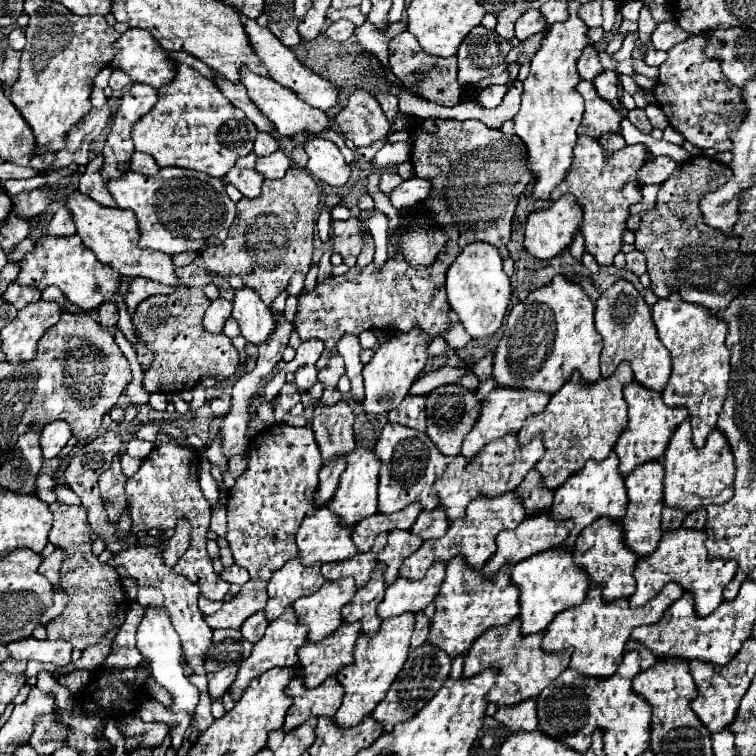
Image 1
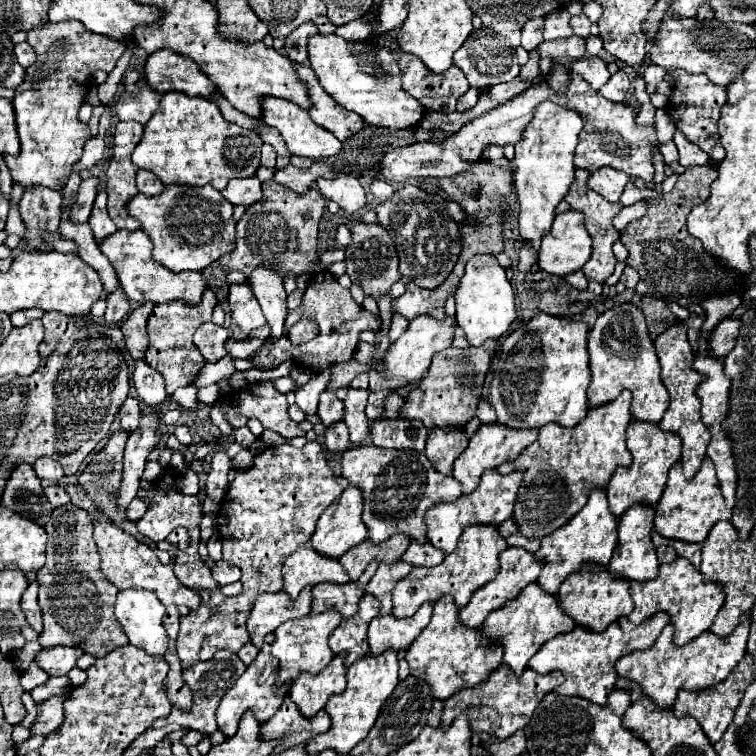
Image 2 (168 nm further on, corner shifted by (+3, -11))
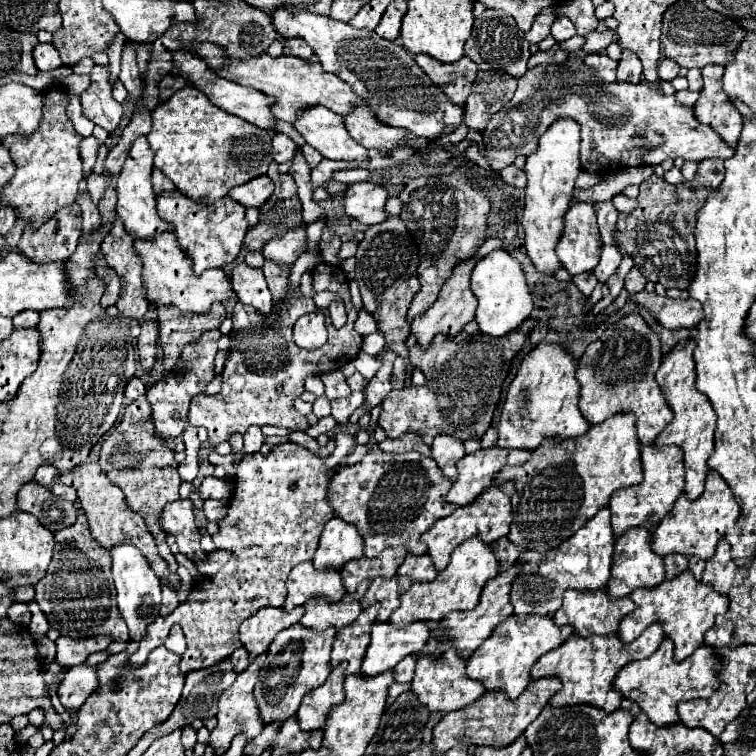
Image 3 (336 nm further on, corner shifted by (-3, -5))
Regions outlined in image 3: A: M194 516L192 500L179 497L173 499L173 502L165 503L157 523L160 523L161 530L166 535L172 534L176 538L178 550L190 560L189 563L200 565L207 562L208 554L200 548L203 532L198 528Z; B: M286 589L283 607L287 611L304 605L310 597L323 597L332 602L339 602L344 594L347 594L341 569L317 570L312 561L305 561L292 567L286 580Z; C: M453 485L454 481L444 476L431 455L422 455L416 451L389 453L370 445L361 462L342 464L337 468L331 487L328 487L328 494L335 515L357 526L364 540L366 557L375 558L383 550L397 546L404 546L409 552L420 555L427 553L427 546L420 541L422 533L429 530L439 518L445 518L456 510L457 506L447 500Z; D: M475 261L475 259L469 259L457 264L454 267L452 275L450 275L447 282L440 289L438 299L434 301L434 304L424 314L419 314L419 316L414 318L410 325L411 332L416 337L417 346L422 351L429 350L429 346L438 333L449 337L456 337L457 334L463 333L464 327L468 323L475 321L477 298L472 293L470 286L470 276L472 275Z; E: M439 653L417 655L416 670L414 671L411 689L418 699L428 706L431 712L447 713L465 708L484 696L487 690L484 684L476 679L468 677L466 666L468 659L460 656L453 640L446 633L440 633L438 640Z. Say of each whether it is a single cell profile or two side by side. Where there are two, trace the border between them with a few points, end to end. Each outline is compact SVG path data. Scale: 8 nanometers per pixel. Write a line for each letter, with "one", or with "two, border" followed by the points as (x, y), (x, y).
A: one
B: one
C: one
D: one
E: one

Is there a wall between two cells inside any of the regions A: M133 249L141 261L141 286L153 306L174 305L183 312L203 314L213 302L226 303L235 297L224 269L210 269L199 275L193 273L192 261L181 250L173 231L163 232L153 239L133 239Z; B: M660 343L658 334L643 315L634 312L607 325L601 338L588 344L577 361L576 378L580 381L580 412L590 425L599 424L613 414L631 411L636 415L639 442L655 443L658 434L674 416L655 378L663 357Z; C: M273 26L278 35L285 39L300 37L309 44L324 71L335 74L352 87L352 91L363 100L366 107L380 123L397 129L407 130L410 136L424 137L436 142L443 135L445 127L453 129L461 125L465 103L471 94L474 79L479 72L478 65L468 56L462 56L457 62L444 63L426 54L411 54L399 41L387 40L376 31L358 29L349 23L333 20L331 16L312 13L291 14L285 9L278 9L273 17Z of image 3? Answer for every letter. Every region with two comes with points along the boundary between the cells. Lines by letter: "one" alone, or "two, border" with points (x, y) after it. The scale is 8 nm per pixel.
A: one
B: one
C: two, border (415, 55), (415, 63), (448, 99), (454, 103), (464, 105)

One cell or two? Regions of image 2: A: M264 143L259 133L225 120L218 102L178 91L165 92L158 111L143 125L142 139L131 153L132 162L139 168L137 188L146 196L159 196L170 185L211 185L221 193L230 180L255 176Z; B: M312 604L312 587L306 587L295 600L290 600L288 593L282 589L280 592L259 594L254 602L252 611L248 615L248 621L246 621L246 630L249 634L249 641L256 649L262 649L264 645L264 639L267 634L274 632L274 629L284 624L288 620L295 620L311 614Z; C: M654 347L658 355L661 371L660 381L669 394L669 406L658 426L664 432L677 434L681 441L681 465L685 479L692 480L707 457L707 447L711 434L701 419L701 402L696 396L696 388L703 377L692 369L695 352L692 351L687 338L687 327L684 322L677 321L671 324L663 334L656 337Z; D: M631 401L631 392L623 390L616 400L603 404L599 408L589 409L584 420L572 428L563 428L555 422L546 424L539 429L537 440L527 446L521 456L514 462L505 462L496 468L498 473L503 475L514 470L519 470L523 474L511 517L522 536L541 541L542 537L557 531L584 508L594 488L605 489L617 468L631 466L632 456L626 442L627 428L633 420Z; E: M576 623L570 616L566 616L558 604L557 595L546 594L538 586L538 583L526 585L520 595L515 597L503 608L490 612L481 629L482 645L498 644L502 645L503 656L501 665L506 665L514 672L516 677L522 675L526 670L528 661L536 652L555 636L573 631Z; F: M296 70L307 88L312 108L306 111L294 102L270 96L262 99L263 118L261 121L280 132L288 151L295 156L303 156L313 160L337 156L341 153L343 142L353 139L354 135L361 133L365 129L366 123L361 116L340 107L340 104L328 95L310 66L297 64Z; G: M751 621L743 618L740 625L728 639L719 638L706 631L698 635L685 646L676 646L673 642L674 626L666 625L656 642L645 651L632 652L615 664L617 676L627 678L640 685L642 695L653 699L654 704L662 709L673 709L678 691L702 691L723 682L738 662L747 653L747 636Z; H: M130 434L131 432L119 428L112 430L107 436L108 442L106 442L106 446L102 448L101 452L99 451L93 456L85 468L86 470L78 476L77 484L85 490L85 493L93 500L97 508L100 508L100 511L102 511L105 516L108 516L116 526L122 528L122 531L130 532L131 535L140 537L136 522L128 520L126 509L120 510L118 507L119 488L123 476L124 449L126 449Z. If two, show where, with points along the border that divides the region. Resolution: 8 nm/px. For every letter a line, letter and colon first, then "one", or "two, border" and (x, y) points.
A: two, border (139, 169), (151, 171), (165, 185)
B: one
C: one
D: one
E: one
F: two, border (308, 111), (309, 116), (316, 123), (330, 131), (342, 143)
G: one
H: one

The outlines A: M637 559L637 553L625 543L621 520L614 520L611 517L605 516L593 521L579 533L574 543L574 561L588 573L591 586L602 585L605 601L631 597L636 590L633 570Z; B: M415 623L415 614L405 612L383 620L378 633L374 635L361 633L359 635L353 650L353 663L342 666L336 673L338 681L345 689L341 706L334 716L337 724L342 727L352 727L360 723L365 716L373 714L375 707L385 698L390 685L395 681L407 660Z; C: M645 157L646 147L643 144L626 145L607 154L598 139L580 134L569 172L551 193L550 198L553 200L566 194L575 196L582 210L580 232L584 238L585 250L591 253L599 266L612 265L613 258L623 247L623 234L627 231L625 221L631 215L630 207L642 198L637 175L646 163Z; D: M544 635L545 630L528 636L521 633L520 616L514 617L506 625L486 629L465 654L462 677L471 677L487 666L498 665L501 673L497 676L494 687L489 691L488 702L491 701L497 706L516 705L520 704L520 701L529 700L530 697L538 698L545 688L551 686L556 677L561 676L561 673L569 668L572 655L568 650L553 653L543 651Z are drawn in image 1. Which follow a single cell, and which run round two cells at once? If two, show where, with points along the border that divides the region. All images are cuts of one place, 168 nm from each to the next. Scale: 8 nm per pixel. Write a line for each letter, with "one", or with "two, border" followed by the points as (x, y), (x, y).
A: one
B: one
C: one
D: one

